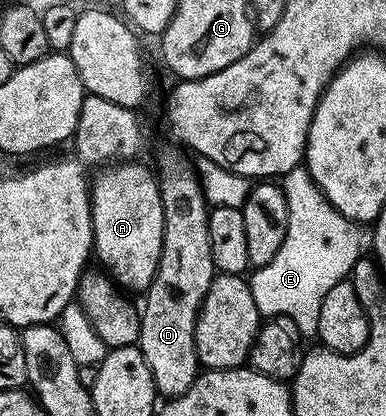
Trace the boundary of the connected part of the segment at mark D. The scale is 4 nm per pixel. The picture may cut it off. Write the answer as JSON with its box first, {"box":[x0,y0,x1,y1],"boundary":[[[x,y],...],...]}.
{"box":[138,145,218,399],"boundary":[[[171,145],[160,155],[160,171],[158,170],[159,187],[162,201],[162,216],[164,216],[164,228],[162,229],[162,249],[161,249],[161,261],[157,267],[156,276],[154,276],[152,284],[146,290],[146,294],[143,296],[144,307],[142,303],[142,310],[140,311],[140,342],[138,344],[142,357],[146,357],[146,365],[150,365],[150,373],[154,377],[154,385],[157,392],[161,396],[168,399],[177,399],[182,393],[186,393],[186,389],[190,389],[190,385],[194,385],[196,376],[200,374],[202,368],[198,361],[198,353],[196,352],[196,322],[198,321],[198,313],[200,312],[200,306],[202,301],[206,297],[206,293],[210,289],[212,280],[216,278],[218,272],[214,265],[214,257],[210,257],[210,233],[208,232],[208,212],[210,210],[210,204],[204,199],[204,190],[200,187],[199,178],[194,170],[193,164],[188,163],[189,156],[185,154],[179,146]]]}

